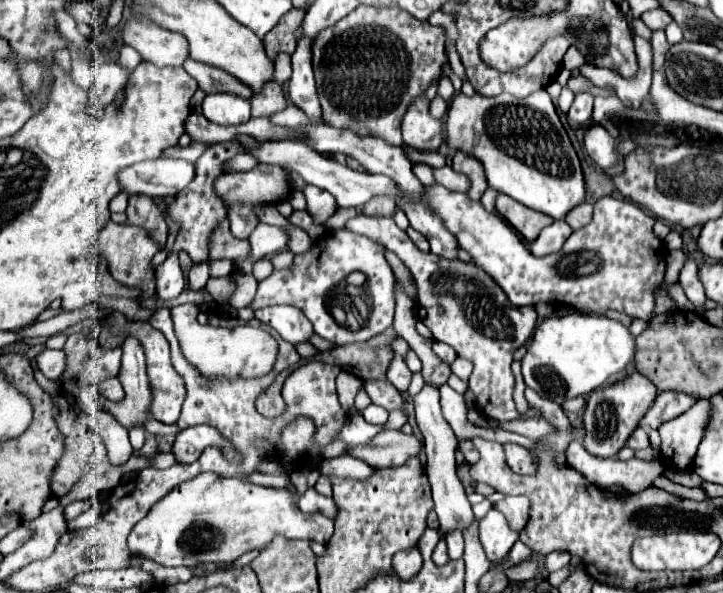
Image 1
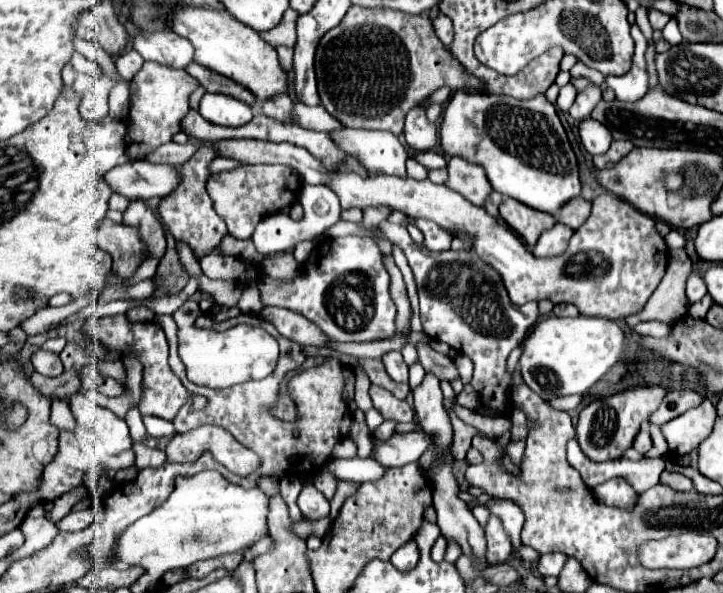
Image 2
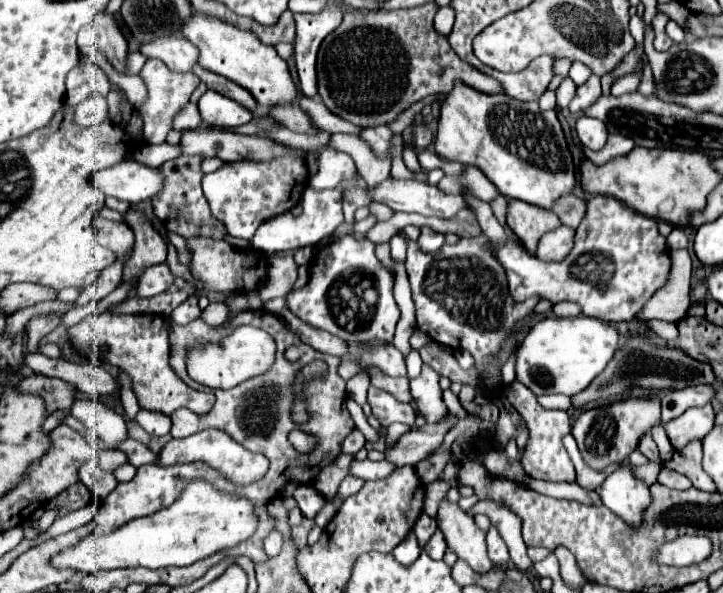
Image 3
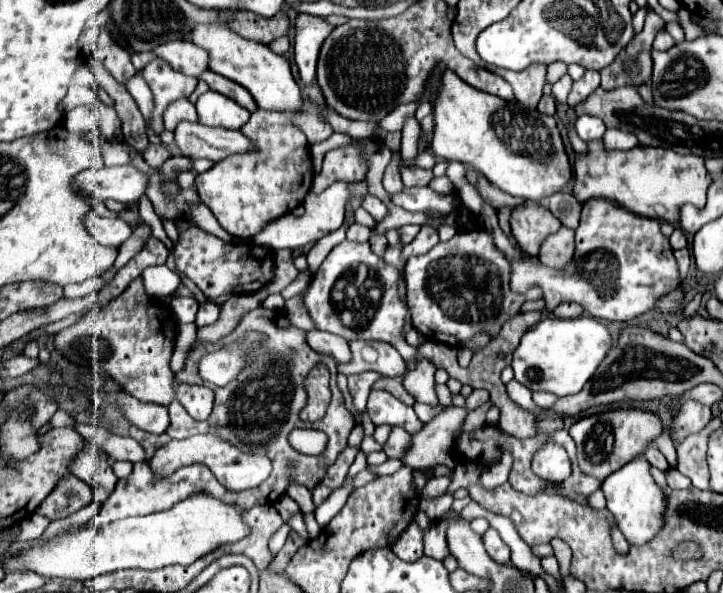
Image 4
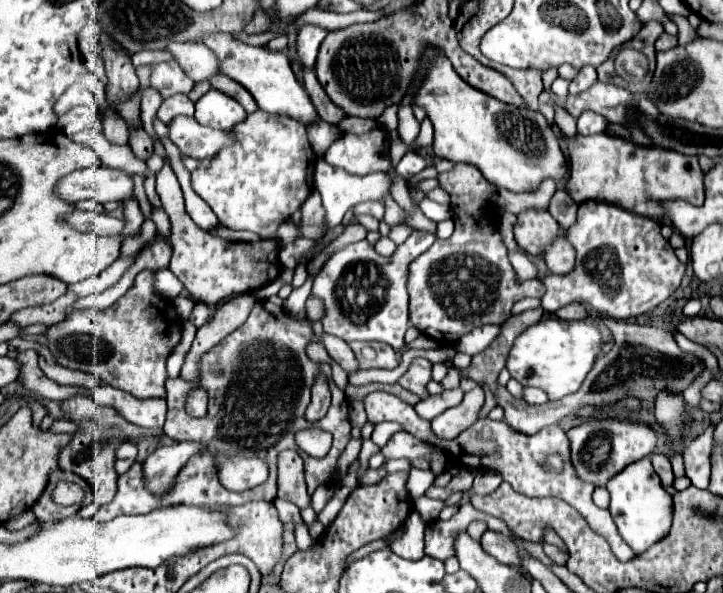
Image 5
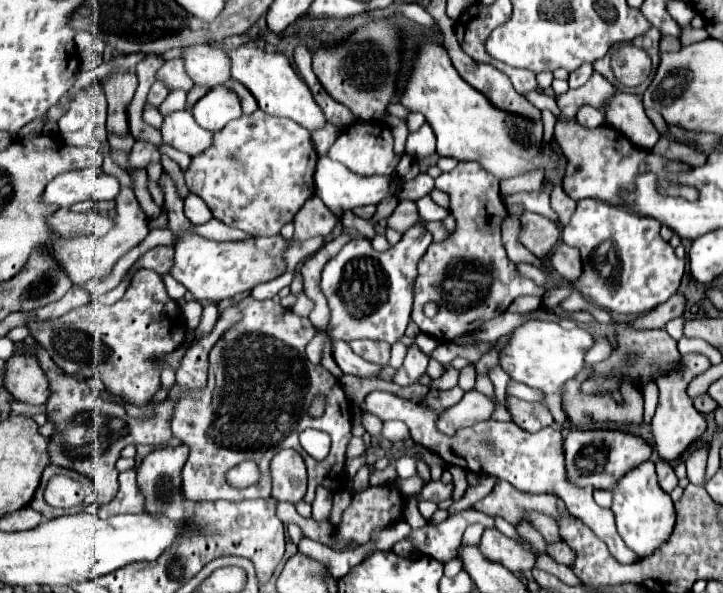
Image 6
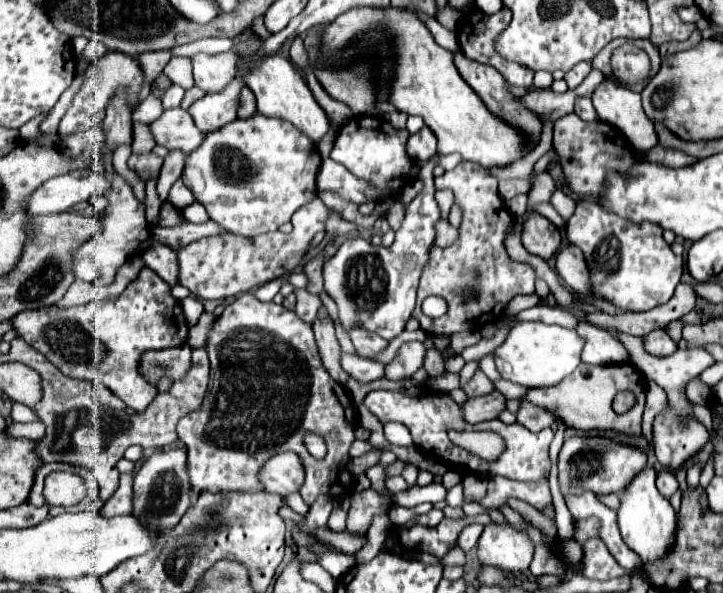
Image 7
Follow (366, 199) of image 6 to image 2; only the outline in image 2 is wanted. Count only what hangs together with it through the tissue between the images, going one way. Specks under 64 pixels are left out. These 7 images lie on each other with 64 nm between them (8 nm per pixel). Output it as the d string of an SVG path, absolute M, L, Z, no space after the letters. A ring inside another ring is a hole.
M304 184L302 192L300 192L300 204L304 206L304 218L302 220L292 220L288 214L276 214L276 216L264 218L256 226L256 232L252 236L252 242L254 242L256 250L262 256L270 256L276 250L278 252L288 252L298 242L304 242L304 240L310 240L310 242L318 240L320 236L326 234L326 230L330 226L334 226L340 220L340 214L342 214L338 196L328 186L310 186L310 184Z

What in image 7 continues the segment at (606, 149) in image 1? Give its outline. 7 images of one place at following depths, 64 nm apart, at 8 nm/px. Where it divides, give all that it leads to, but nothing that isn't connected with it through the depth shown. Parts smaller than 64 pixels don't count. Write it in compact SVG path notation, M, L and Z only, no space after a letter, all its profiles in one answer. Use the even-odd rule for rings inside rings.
M580 96L580 100L576 100L576 108L574 108L574 112L576 112L582 120L588 120L588 122L592 122L592 120L598 118L590 98L582 98L582 96Z

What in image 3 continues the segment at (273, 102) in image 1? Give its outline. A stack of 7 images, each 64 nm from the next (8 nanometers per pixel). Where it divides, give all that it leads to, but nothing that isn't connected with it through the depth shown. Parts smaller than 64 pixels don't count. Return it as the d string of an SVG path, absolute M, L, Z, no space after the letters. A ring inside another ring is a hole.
M282 104L278 108L272 108L270 116L274 116L280 124L292 128L294 132L320 132L312 124L310 116L300 106L294 106L294 104Z

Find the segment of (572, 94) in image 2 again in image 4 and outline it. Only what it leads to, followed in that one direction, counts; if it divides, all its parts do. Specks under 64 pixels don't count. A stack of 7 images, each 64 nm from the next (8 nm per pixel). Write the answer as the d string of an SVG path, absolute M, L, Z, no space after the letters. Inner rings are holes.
M566 74L566 76L562 76L562 78L552 86L552 94L554 94L554 98L556 98L558 102L566 102L570 88L572 88L572 78Z

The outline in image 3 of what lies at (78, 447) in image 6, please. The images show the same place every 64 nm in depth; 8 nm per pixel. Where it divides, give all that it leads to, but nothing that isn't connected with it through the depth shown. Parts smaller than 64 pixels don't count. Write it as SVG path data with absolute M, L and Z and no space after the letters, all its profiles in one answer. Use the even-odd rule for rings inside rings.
M96 462L82 464L82 468L78 470L78 476L92 490L94 498L100 498L100 500L104 500L104 496L108 496L118 484L114 474L108 470L102 470Z

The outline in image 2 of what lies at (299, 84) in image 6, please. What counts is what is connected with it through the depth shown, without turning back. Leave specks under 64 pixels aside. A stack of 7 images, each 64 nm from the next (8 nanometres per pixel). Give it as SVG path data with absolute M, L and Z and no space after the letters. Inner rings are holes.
M180 4L172 16L170 26L176 34L192 42L192 46L196 48L194 62L250 88L260 102L270 100L278 94L288 94L288 76L286 70L280 66L276 50L266 44L256 30L248 28L246 24L240 24L228 12Z

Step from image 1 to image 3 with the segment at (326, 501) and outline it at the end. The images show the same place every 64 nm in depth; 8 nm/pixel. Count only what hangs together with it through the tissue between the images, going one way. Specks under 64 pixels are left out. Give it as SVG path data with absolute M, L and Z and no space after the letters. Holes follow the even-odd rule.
M298 486L296 490L294 490L294 494L292 494L294 498L296 498L296 502L298 502L298 508L302 510L302 514L306 516L306 518L314 518L316 516L316 512L322 508L322 504L324 504L324 498L316 492L316 488L314 486Z

